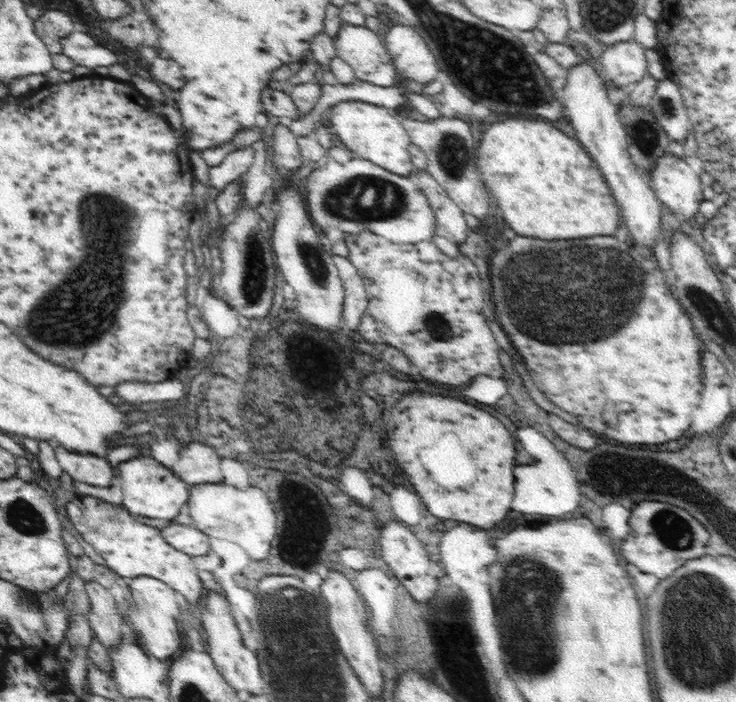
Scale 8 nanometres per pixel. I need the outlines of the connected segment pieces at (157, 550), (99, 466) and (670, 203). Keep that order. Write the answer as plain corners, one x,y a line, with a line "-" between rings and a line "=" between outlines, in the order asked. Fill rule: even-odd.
76,495
66,507
68,507
67,516
71,522
70,527
76,526
78,531
74,532
80,532
76,534
82,534
77,536
84,536
84,538
86,538
88,542
92,542
92,544
94,544
94,542
100,544
100,540
110,538
108,552
98,550
98,552
100,552
99,555
102,556
106,564
108,564
108,572
114,571
118,576
122,576
126,580
138,578
138,576
151,576
152,578
161,580
164,584
172,588
172,590
181,593
190,604
191,609
198,609
200,607
201,599
204,597
200,596
200,592
204,592
204,588
202,588
202,582
200,582
200,578
198,578
198,568
194,566
194,562
192,562
192,558
190,558
188,554
184,554
184,552
174,550
172,546
168,546
168,544
164,542
164,538
160,536
160,530
158,530
158,528
146,526
146,524
144,524
144,528
142,528
142,526
136,526
136,522
134,522
136,518
132,516
123,504
110,504
109,502
104,502
103,500
88,495
-
110,526
114,526
114,534
108,530
-
100,528
106,528
106,532
110,532
110,534
100,534
=
54,446
55,456
66,474
75,482
108,488
113,486
113,473
110,464
104,458
92,454
74,454
62,446
=
671,152
665,154
656,167
651,172
650,186
654,190
655,196
672,213
680,215
683,219
692,219
698,214
699,206
704,201
704,186
696,176
694,170
690,168
686,160
674,156

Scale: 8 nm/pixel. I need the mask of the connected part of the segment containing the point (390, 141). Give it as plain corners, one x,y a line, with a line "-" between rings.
358,101
339,102
330,109
333,116
329,120
336,130
336,136
355,153
356,157
368,160
398,176
409,178
414,173
416,168
409,151
409,134
391,110

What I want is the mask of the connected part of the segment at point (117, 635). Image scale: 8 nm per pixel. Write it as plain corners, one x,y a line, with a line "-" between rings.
86,581
85,589
91,602
91,610
85,614
89,620
89,626
94,630
97,640
108,650
114,650
120,646
124,638
137,640
130,628
126,627
126,620
116,613
116,601
109,589
100,585
97,581

